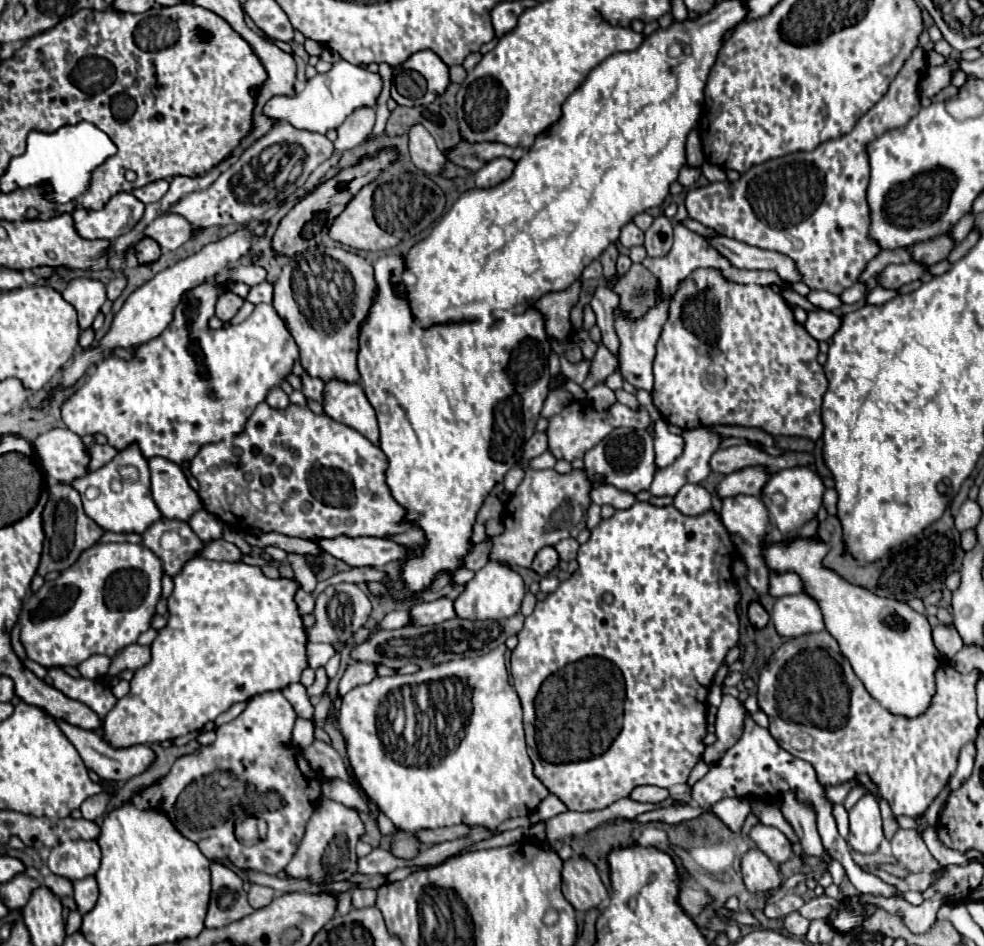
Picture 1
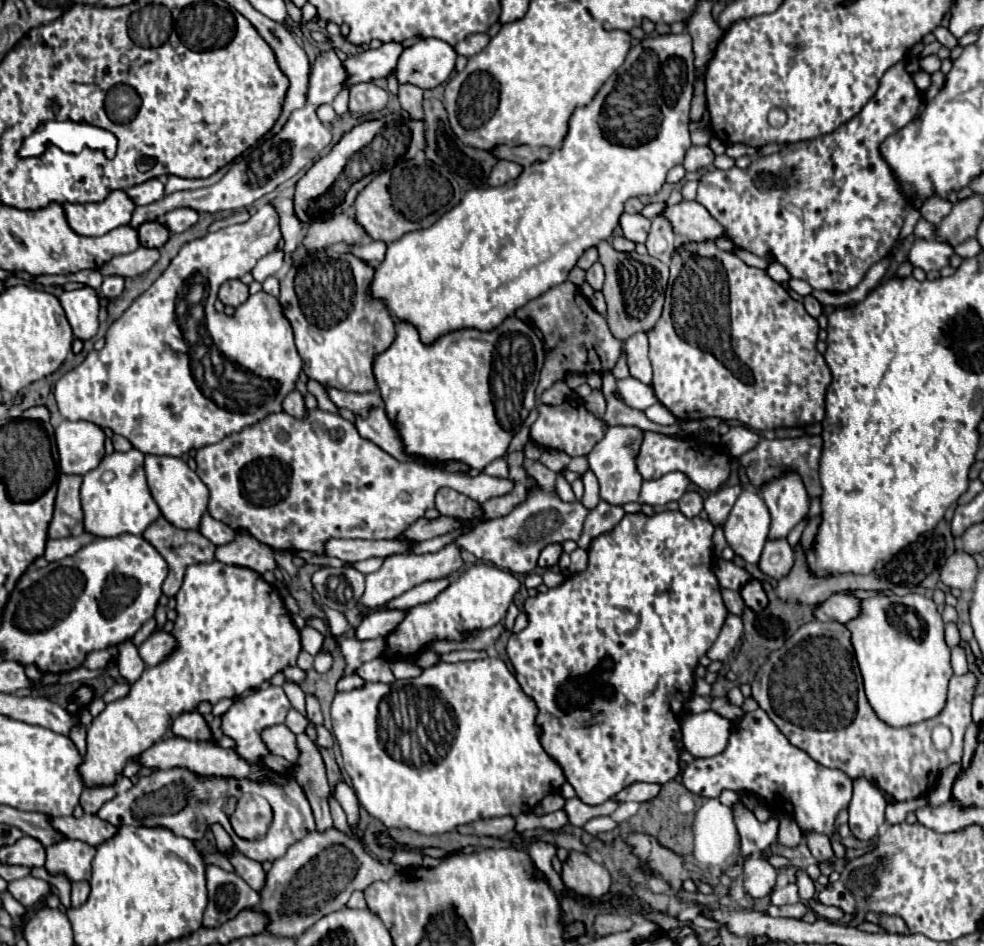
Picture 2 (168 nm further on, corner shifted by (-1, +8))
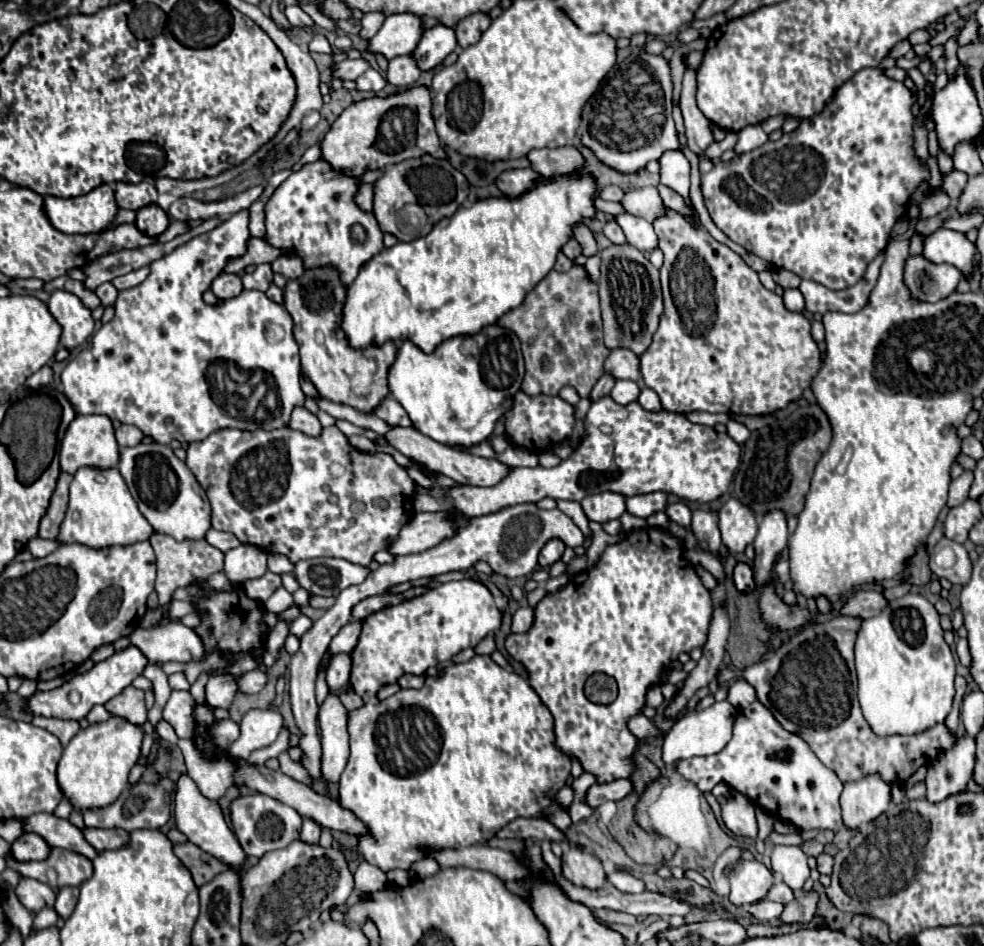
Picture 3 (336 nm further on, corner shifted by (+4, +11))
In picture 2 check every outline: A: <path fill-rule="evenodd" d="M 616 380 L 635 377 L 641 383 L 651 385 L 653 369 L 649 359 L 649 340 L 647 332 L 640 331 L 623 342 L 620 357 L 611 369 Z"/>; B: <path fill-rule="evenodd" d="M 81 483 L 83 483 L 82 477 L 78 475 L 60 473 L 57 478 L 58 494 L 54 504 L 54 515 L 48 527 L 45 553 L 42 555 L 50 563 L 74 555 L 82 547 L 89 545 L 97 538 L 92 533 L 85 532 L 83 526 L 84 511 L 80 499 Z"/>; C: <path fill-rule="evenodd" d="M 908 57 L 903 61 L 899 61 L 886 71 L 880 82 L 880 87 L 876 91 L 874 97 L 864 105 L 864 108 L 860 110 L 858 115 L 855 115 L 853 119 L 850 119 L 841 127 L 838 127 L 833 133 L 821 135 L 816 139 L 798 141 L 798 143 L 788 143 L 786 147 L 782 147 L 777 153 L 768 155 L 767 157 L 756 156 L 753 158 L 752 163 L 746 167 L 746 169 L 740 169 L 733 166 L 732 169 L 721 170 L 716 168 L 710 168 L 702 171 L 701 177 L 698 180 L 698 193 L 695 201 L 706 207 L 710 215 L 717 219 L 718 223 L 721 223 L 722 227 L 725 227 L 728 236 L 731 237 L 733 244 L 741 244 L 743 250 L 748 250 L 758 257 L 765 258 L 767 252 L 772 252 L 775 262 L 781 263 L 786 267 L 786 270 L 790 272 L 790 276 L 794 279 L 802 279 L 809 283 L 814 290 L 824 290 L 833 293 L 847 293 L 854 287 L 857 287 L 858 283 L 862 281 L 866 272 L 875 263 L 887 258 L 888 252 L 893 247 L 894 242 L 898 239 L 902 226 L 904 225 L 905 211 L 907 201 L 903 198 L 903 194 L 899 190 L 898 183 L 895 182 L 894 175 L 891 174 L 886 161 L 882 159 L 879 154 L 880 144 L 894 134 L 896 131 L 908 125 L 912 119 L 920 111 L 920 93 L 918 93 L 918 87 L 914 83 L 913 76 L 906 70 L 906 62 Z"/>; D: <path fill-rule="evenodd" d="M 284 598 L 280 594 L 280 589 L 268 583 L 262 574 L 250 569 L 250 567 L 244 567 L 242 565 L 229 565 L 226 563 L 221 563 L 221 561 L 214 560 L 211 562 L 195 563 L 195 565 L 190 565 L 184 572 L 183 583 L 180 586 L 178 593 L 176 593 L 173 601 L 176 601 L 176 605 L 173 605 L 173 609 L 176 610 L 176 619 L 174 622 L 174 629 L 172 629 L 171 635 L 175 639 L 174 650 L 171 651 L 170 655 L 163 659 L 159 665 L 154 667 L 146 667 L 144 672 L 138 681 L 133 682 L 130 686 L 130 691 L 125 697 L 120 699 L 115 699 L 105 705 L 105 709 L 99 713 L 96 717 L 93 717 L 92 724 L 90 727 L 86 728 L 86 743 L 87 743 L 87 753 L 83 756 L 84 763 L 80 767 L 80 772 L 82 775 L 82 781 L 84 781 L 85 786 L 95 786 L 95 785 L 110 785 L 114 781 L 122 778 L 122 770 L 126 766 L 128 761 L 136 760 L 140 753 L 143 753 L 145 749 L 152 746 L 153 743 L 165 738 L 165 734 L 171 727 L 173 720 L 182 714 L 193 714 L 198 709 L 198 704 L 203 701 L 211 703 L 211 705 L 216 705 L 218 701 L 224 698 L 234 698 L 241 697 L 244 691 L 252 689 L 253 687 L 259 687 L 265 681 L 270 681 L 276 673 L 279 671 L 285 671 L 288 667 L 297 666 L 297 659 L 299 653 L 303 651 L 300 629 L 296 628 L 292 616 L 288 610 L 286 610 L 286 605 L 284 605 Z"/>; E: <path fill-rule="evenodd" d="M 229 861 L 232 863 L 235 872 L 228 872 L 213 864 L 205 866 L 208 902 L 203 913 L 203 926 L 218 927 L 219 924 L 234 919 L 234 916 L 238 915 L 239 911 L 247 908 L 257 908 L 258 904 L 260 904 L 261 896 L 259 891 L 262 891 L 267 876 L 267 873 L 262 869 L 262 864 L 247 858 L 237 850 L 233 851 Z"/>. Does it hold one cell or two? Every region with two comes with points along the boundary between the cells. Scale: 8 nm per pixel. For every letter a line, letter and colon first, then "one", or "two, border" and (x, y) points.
A: two, border (624, 347), (626, 362), (630, 376)
B: two, border (85, 532), (64, 538), (47, 538)
C: one
D: one
E: two, border (234, 872), (246, 882), (258, 892)

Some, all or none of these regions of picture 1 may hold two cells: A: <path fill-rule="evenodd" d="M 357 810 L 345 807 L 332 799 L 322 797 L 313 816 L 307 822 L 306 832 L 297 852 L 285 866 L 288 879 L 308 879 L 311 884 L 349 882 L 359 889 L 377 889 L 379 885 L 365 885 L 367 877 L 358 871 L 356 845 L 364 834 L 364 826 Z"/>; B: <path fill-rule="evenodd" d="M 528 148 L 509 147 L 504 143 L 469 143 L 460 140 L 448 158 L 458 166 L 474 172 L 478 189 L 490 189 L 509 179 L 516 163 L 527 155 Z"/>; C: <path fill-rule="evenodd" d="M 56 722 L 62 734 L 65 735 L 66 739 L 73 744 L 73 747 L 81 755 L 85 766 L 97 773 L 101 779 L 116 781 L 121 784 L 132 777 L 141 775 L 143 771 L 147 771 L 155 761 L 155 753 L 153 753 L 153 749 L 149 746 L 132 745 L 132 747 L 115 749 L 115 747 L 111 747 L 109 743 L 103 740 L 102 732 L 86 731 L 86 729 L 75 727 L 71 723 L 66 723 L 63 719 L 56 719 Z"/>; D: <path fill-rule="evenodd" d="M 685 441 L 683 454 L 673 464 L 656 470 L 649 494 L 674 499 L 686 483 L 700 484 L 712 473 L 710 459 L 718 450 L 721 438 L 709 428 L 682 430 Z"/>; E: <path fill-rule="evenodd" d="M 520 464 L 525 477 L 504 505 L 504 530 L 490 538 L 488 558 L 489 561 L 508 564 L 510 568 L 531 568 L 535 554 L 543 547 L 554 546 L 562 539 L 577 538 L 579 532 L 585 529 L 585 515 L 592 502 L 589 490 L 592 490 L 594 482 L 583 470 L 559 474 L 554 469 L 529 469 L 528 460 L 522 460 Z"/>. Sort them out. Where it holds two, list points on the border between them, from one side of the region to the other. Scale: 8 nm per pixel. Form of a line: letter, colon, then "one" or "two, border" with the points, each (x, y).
A: one
B: two, border (515, 164), (505, 156), (498, 156), (489, 160), (474, 172)
C: one
D: one
E: one

